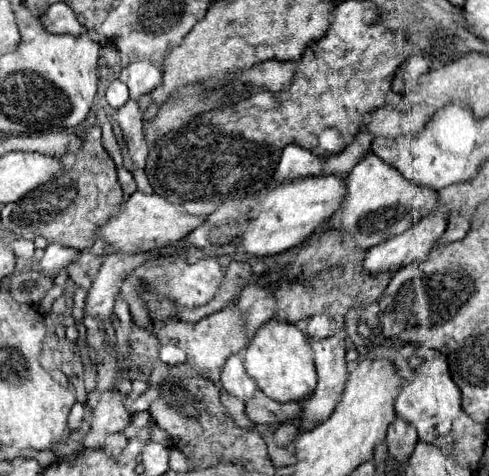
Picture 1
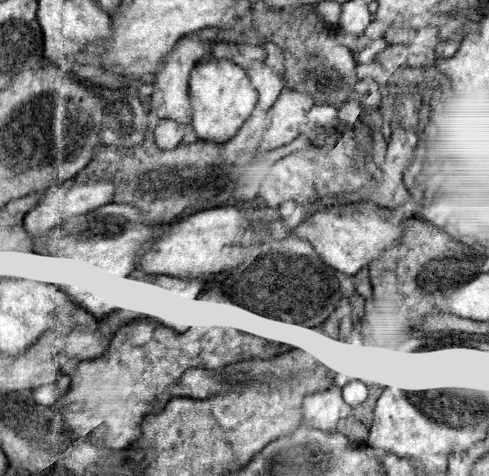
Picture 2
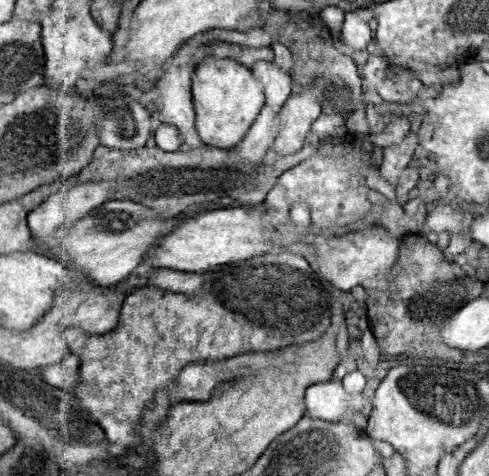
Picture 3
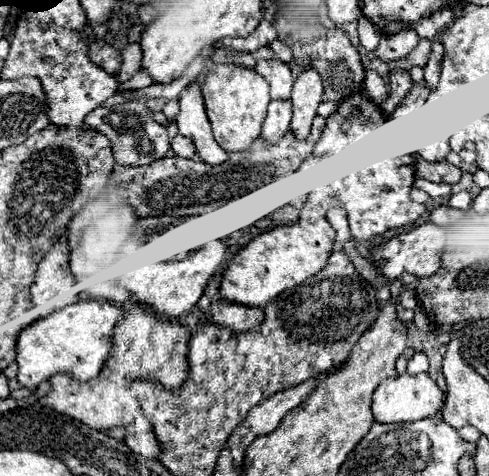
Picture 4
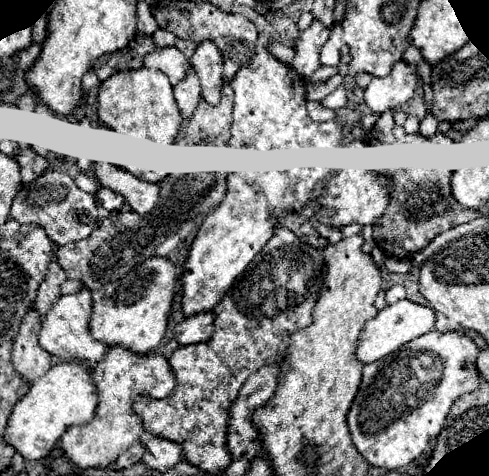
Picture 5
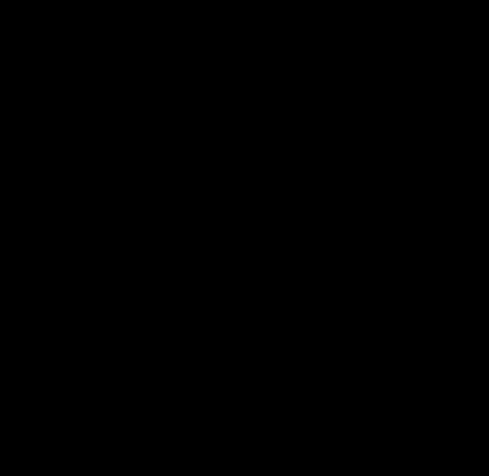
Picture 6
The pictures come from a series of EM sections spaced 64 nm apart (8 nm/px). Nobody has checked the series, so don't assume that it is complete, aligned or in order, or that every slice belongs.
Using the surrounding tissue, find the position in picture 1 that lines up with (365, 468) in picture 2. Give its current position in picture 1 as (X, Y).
(96, 19)

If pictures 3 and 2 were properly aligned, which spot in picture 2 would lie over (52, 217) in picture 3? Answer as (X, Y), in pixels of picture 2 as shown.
(48, 220)

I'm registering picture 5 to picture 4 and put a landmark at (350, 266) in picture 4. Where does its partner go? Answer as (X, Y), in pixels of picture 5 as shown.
(287, 232)

